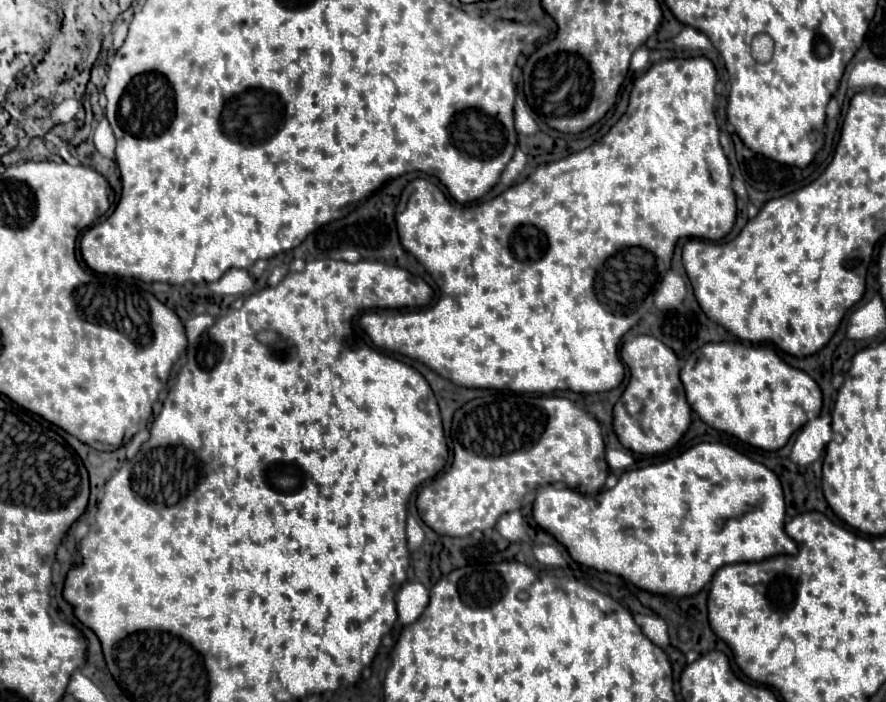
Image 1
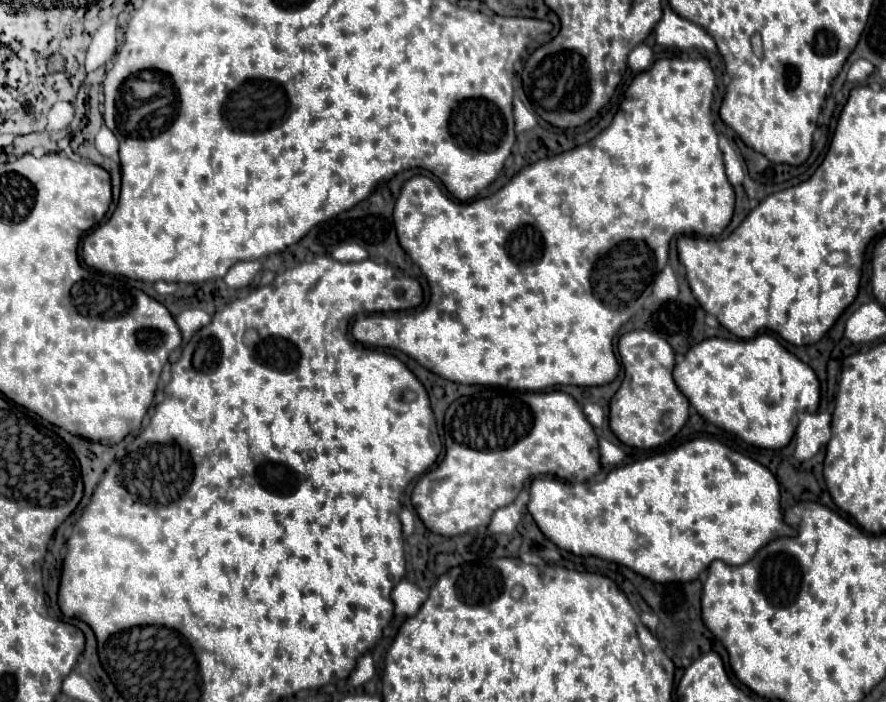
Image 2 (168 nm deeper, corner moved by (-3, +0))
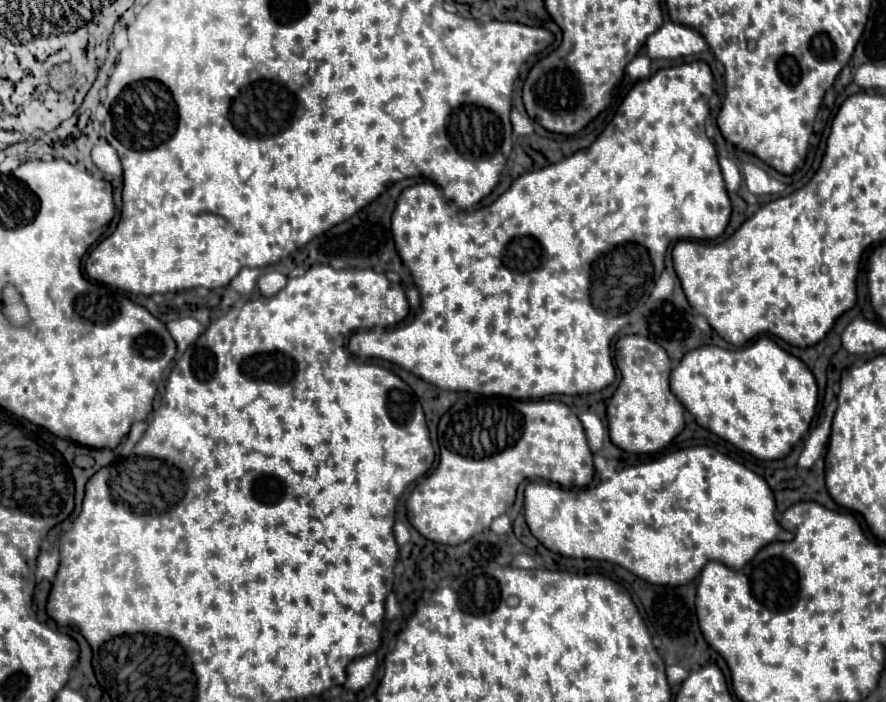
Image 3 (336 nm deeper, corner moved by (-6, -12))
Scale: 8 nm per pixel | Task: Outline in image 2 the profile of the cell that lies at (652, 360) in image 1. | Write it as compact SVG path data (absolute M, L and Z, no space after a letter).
M631 331L619 337L617 343L619 357L623 363L623 383L617 393L611 397L609 425L617 439L625 445L639 449L653 449L665 445L679 429L685 425L689 417L689 401L675 387L673 381L673 365L675 355L671 345L651 331Z

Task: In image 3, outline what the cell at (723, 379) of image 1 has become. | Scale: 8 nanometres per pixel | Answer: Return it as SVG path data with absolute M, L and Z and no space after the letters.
M760 337L740 349L722 349L706 345L686 353L680 365L670 375L670 389L680 403L696 417L696 423L732 443L756 459L784 459L794 443L808 431L818 403L818 387L810 369L790 353L786 353L774 339Z

